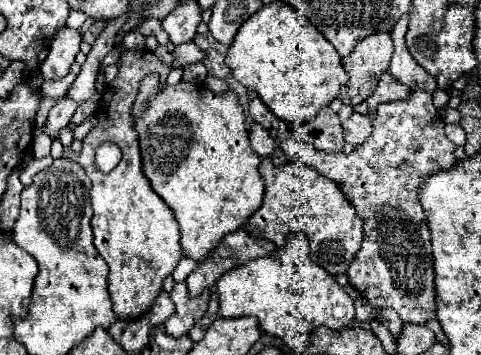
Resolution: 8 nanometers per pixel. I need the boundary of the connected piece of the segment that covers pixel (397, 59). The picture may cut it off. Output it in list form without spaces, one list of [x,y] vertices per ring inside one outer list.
[[[401,16],[401,20],[393,26],[391,30],[391,40],[393,40],[393,46],[395,46],[395,52],[393,52],[393,60],[391,60],[391,66],[389,66],[389,74],[405,84],[409,90],[427,90],[427,92],[435,92],[437,88],[437,82],[433,80],[433,76],[429,76],[415,60],[413,56],[409,54],[407,46],[405,46],[405,32],[407,32],[407,22],[409,22],[409,16]]]

